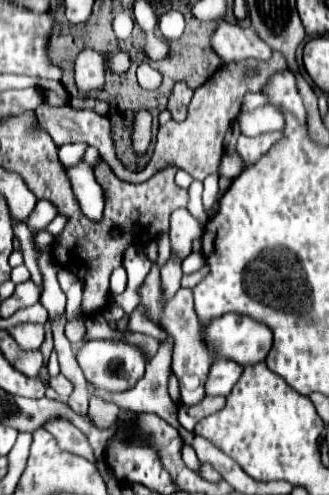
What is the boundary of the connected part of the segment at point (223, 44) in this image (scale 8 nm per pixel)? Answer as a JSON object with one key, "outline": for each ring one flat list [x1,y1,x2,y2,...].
{"outline":[[220,22,218,28,214,30,210,38,212,50,220,58,220,68,226,68,230,64,236,64,246,58,254,60,268,60,268,56,262,56,262,50,270,50,266,42,258,38,258,34,252,28,240,26,240,24,230,24,230,22]]}

